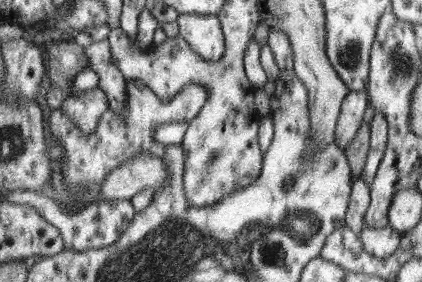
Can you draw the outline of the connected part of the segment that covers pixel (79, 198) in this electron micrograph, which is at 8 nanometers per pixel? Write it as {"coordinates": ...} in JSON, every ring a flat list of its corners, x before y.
{"coordinates":[[128,80,126,86,126,112,116,114,112,108,108,108,98,122,98,128,94,134,86,136,82,130,76,130,74,122,64,110,56,109,46,119,51,134,57,136,62,146,63,157,60,161,60,172,64,177,64,183,68,191,72,193,72,199,68,205,70,213,81,212,87,206,96,202,92,196,94,190,105,183,105,179,128,158,134,158,136,154,157,155,161,157,166,152,166,145,158,143,154,139,158,125,166,123,189,123,197,117,209,100,208,89,200,83,190,83,182,87,180,91,168,101,162,101,149,86,140,81]]}

